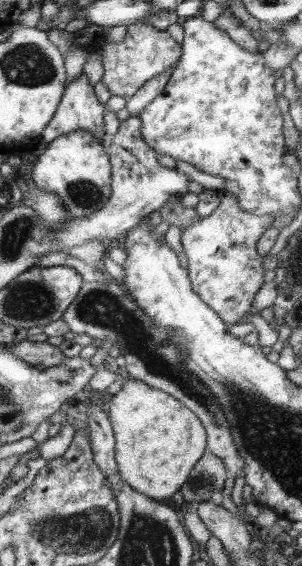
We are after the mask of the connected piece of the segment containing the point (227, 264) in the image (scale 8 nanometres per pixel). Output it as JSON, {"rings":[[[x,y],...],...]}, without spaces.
{"rings":[[[217,190],[217,193],[219,206],[209,216],[184,228],[181,243],[194,292],[218,313],[227,326],[238,325],[244,316],[252,314],[252,298],[271,276],[263,267],[264,257],[256,252],[256,240],[272,226],[275,218],[242,209],[236,196],[230,192]]]}

